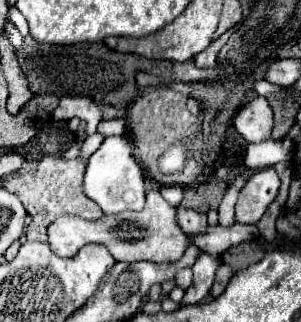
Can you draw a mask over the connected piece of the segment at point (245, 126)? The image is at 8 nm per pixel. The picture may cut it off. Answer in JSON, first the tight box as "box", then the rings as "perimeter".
{"box":[233,96,273,142],"perimeter":[[[255,96],[251,102],[237,110],[233,116],[233,126],[247,142],[269,140],[273,128],[273,110],[265,98]]]}

